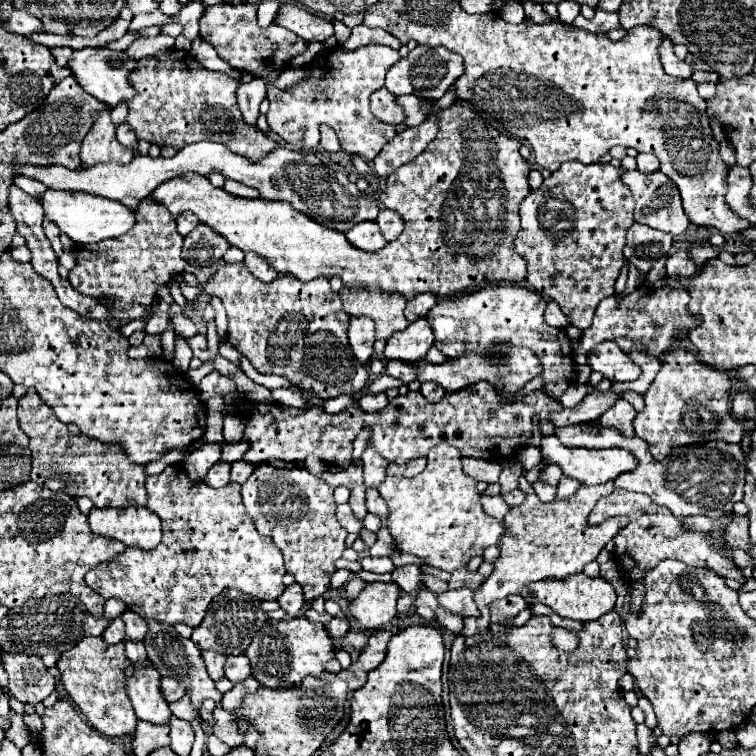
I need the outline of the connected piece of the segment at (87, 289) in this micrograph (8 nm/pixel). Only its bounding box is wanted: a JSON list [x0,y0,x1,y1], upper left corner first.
[68,200,224,312]

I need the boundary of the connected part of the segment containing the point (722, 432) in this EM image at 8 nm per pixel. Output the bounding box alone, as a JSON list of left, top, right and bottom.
[634,348,744,460]

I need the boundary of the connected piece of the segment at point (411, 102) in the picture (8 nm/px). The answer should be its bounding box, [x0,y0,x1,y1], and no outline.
[398,94,430,126]

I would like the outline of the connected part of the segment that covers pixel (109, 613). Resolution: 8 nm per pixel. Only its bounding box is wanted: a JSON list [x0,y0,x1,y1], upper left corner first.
[104,598,126,620]

